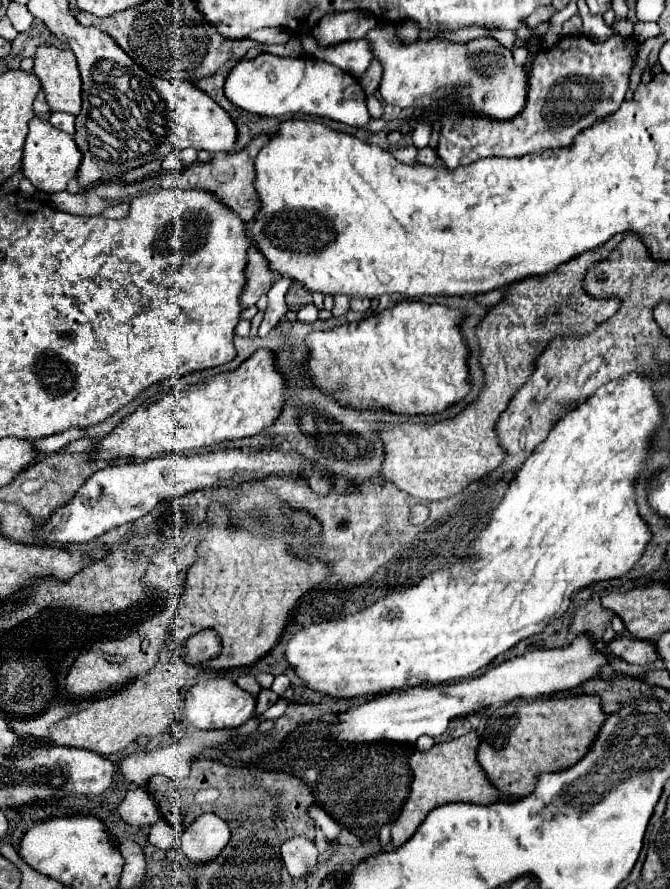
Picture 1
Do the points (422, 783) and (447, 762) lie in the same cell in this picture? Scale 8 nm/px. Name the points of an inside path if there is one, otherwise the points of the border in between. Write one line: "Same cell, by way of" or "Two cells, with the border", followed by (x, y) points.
Same cell, by way of (433, 770)

